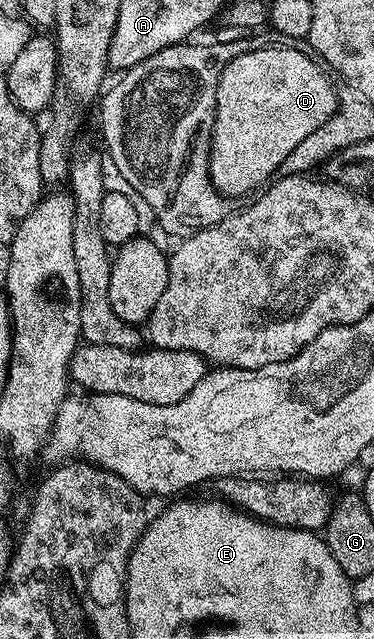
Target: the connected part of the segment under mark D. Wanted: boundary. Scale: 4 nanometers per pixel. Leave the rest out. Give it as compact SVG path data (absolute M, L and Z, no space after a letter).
M258 47L255 51L246 49L222 70L214 106L214 125L210 128L208 144L210 180L219 196L246 195L269 184L278 175L278 167L286 160L288 153L292 153L292 149L296 149L304 137L316 133L316 129L320 129L320 125L324 125L328 117L338 110L340 96L330 84L331 76L307 55L294 47Z

